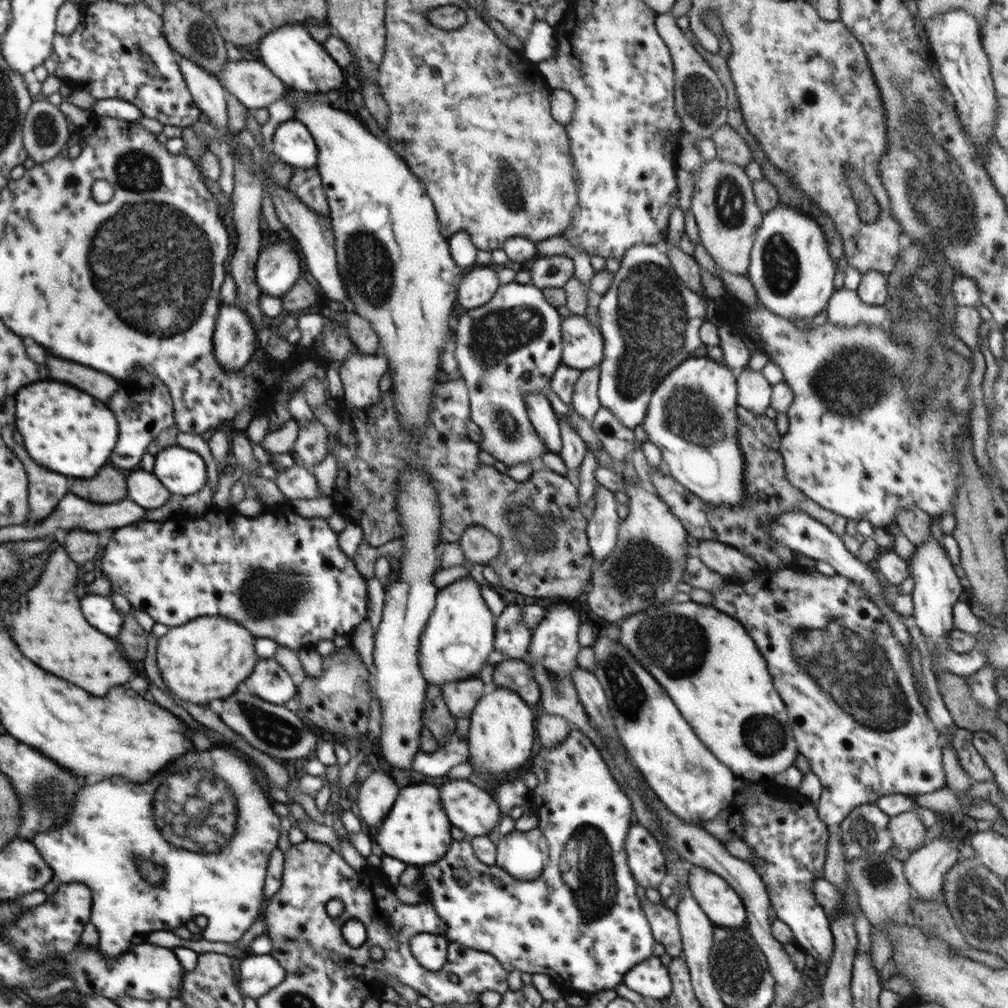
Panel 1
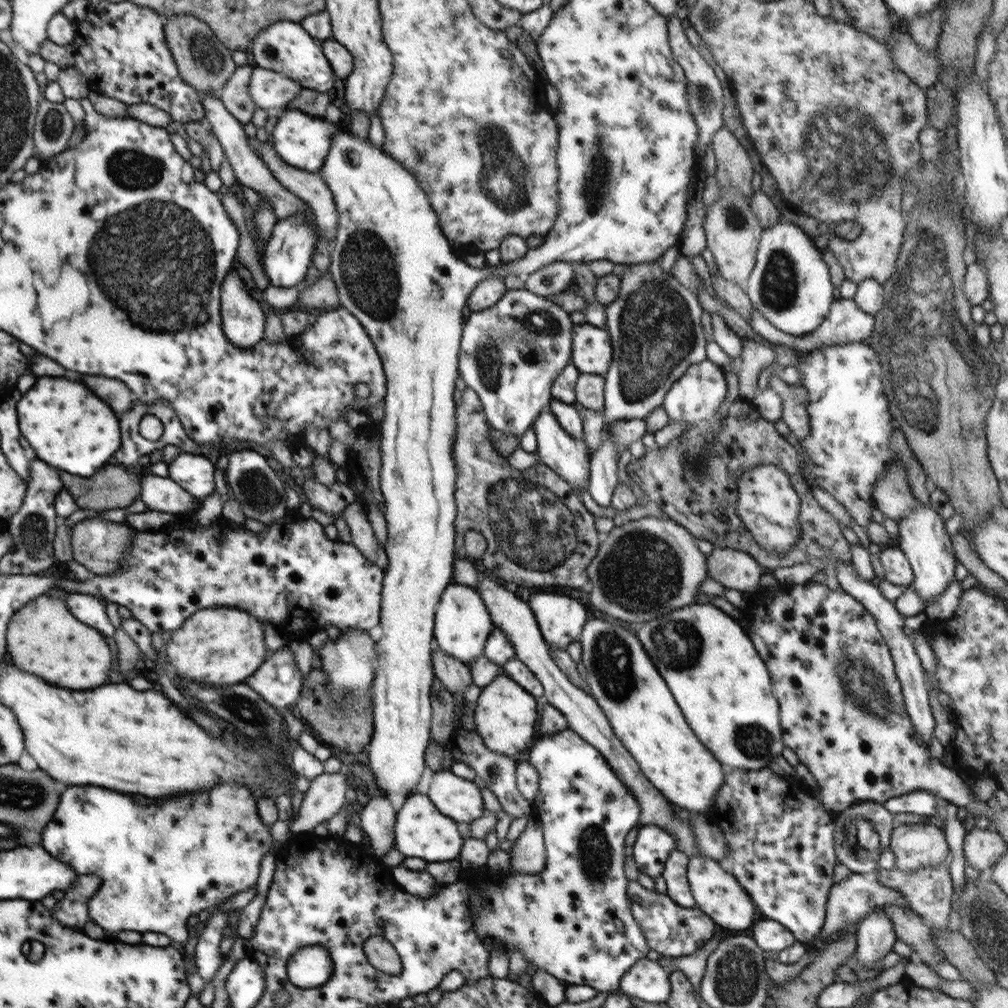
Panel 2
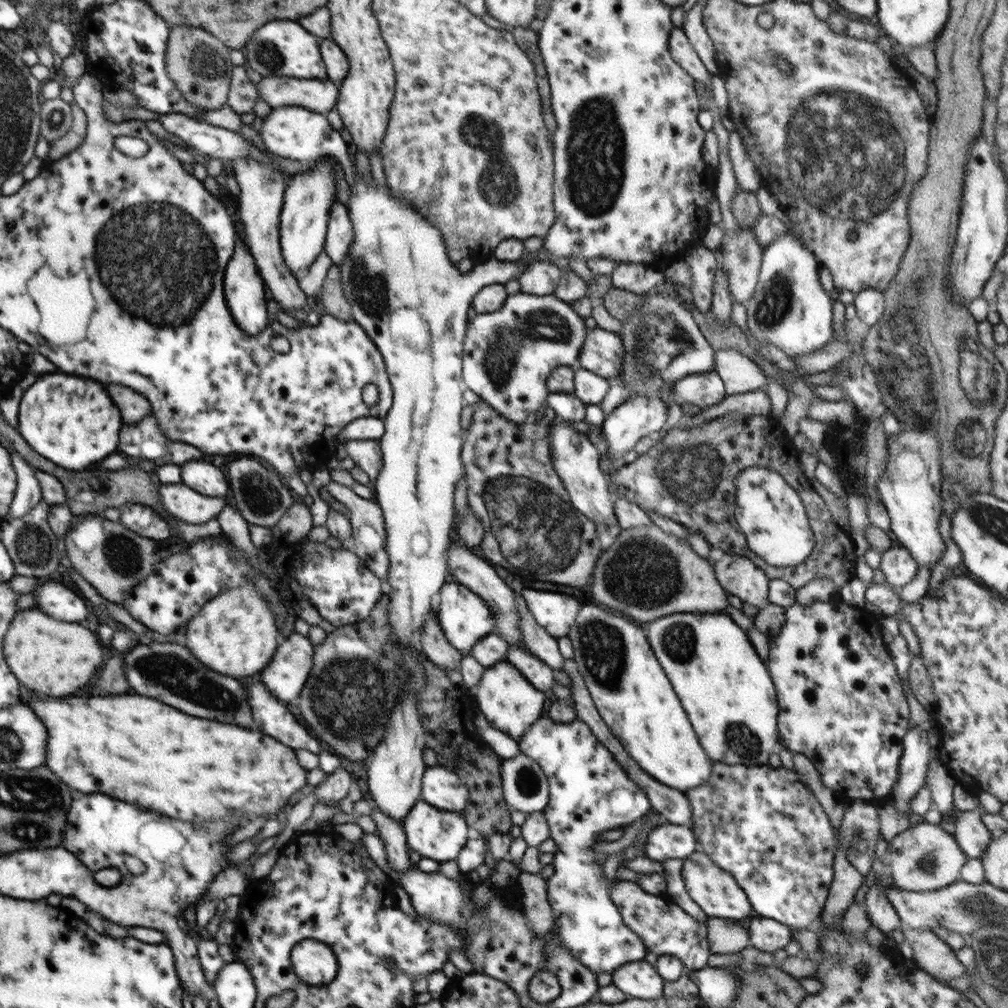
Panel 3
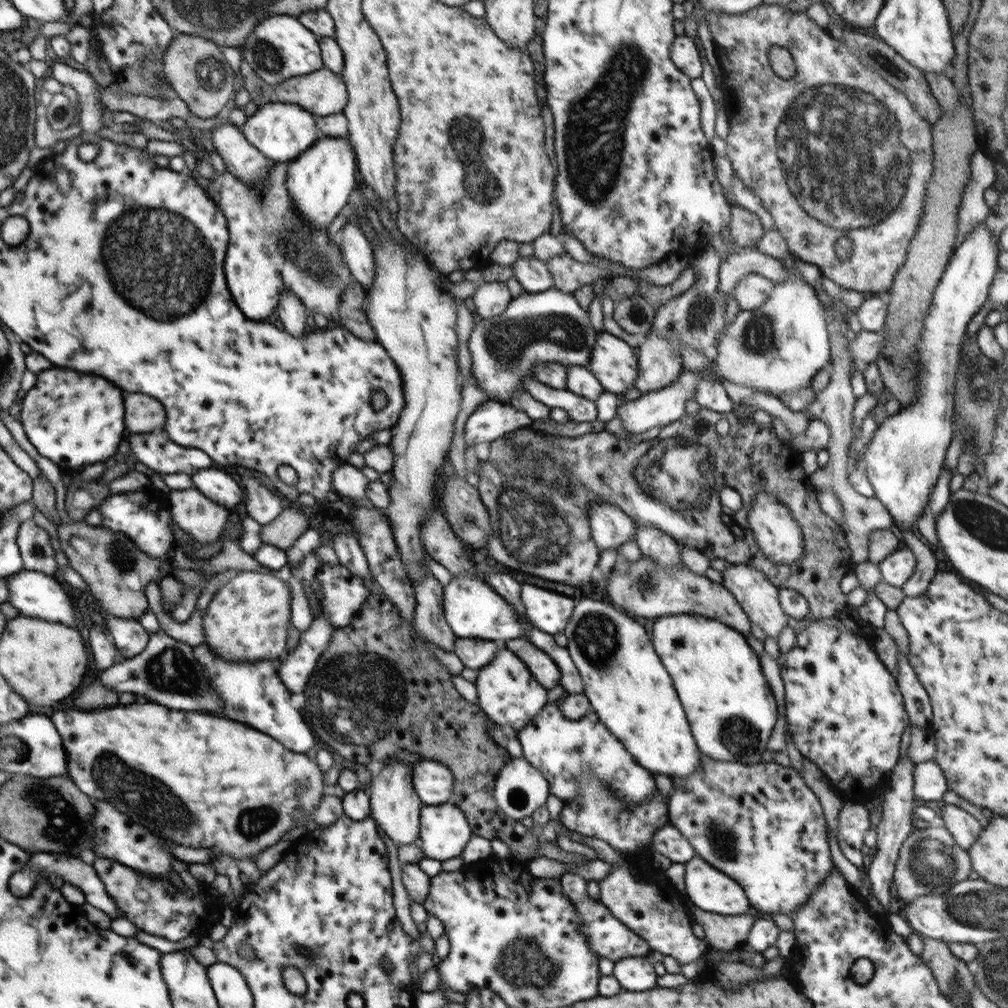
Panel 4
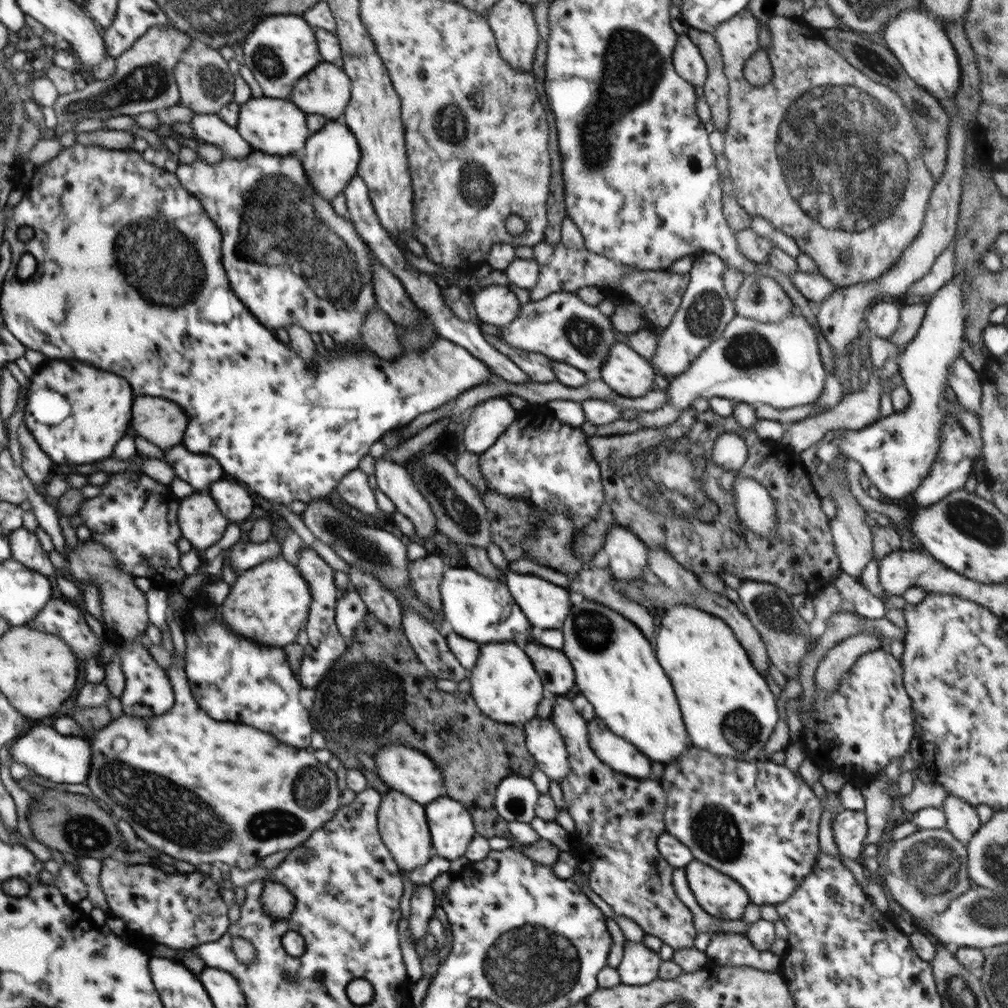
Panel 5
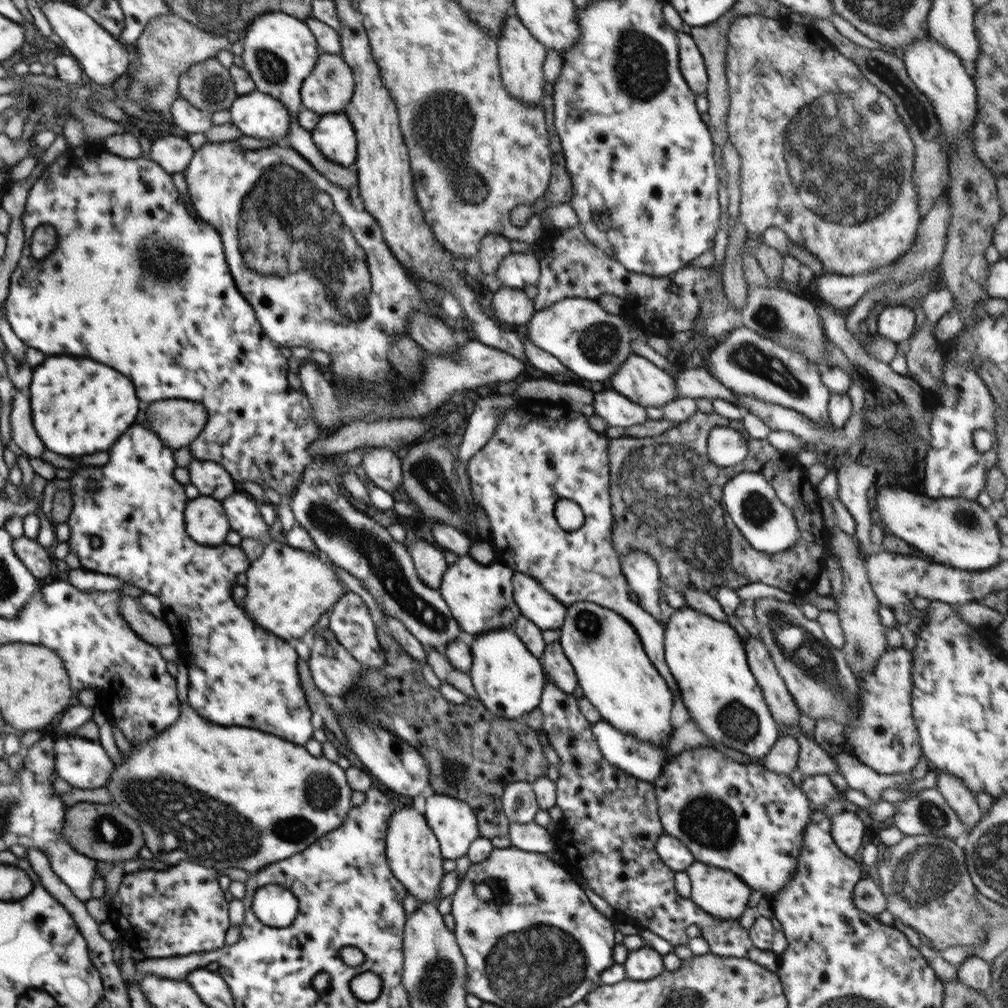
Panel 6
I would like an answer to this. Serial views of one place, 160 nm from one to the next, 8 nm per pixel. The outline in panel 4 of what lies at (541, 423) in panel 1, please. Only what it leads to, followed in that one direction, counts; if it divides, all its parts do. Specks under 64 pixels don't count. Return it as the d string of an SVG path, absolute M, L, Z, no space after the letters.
M595 502L589 508L593 541L600 551L617 550L622 544L635 539L636 525L622 509L609 502Z

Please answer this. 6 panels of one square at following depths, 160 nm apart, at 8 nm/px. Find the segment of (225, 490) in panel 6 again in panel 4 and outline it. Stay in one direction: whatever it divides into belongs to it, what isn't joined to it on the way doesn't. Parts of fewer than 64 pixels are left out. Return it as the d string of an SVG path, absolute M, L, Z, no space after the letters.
M164 430L158 434L146 432L130 436L130 448L134 452L137 465L159 474L182 472L192 477L200 470L217 467L209 454L198 448L180 447L170 440Z

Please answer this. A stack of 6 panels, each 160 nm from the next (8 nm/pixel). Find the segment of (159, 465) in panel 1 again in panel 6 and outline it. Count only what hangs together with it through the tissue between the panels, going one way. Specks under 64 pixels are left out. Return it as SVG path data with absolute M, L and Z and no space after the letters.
M234 492L221 503L231 530L236 531L242 538L264 539L264 546L271 541L268 533L269 526L262 519L260 509L250 498L243 495L243 492Z

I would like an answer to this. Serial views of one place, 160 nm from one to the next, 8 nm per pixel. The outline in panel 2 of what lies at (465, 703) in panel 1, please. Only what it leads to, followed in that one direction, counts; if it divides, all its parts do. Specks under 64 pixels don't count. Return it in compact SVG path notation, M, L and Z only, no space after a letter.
M434 644L431 652L433 671L436 678L452 693L462 692L472 684L472 675L469 665L464 664L460 659L452 658L440 647Z

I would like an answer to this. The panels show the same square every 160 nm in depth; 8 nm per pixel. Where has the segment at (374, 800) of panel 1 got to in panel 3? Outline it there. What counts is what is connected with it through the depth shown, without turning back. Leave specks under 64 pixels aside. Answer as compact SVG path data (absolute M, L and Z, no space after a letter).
M377 808L370 815L377 827L378 836L384 843L384 849L387 855L388 865L396 872L406 872L413 868L410 861L410 850L407 846L406 836L403 826L396 823L396 820L386 817L381 810Z

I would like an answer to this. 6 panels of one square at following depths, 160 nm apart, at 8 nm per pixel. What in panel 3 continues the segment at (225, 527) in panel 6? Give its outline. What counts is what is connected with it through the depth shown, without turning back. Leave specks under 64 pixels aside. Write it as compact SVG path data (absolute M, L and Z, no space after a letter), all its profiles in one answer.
M182 483L162 484L159 491L165 510L188 524L204 524L227 506L226 497L207 497Z

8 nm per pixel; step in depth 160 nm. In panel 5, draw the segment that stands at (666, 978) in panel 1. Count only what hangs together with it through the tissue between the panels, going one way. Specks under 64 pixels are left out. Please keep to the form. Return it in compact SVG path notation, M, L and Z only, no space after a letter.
M624 941L624 958L617 971L622 983L643 985L659 976L660 958L657 949L648 943Z

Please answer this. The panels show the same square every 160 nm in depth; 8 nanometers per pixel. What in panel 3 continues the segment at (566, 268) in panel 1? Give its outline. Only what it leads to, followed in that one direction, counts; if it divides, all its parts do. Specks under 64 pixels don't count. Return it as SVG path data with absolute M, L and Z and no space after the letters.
M536 261L523 270L519 278L521 292L535 295L553 294L561 279L561 271L553 263Z

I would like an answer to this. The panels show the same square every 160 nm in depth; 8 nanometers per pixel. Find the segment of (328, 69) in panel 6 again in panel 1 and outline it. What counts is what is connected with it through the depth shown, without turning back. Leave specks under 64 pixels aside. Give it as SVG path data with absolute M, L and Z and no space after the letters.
M226 61L217 76L227 93L232 93L250 110L268 108L287 92L287 86L260 61Z

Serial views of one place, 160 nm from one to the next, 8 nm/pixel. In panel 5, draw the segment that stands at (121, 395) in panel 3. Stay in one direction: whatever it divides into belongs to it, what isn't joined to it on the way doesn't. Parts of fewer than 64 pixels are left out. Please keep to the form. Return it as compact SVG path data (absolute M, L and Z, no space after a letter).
M158 397L136 398L132 408L134 430L162 450L183 442L188 415L170 400Z

